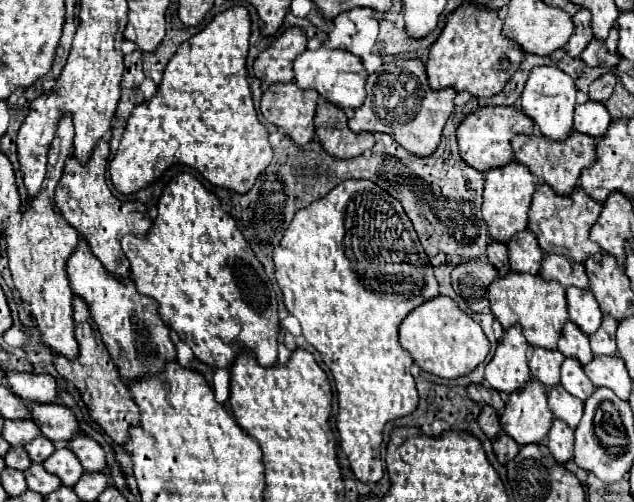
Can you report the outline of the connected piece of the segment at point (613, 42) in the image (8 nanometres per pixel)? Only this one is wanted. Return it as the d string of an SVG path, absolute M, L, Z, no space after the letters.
M612 28L606 40L596 40L592 38L590 44L584 48L584 52L580 54L582 60L588 66L606 66L606 68L614 68L618 64L618 28Z

